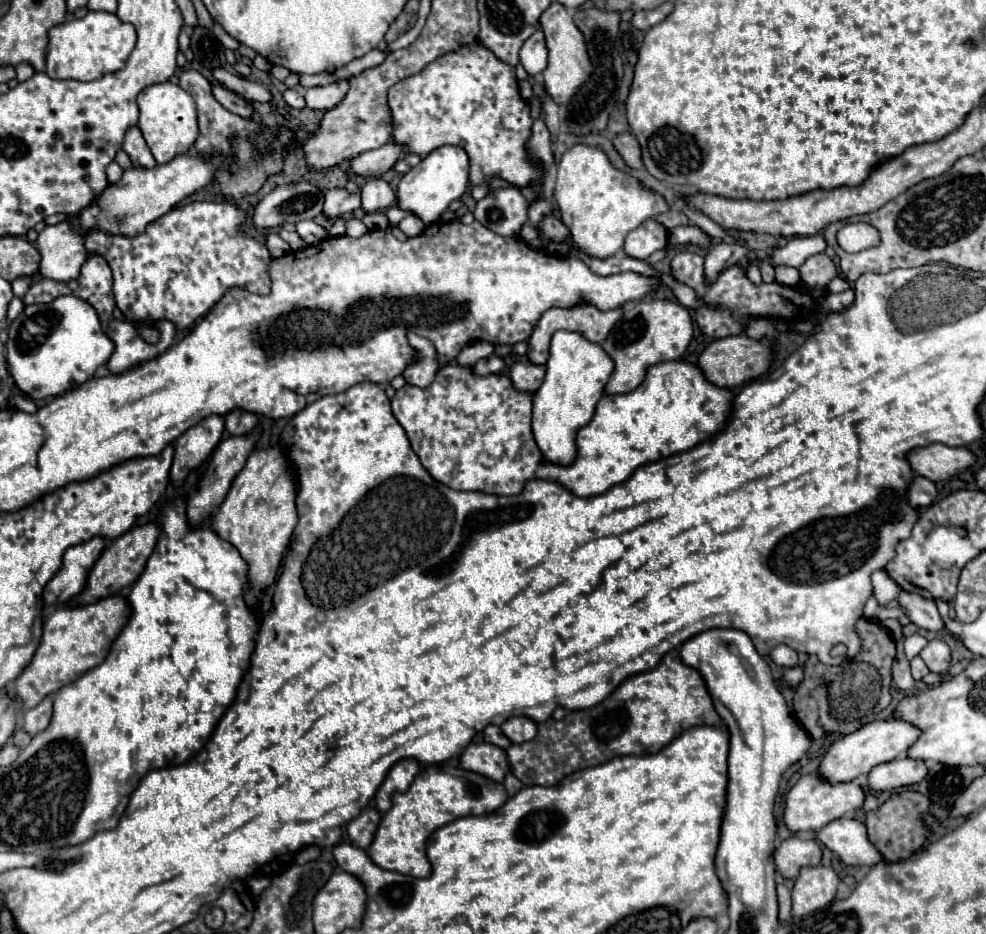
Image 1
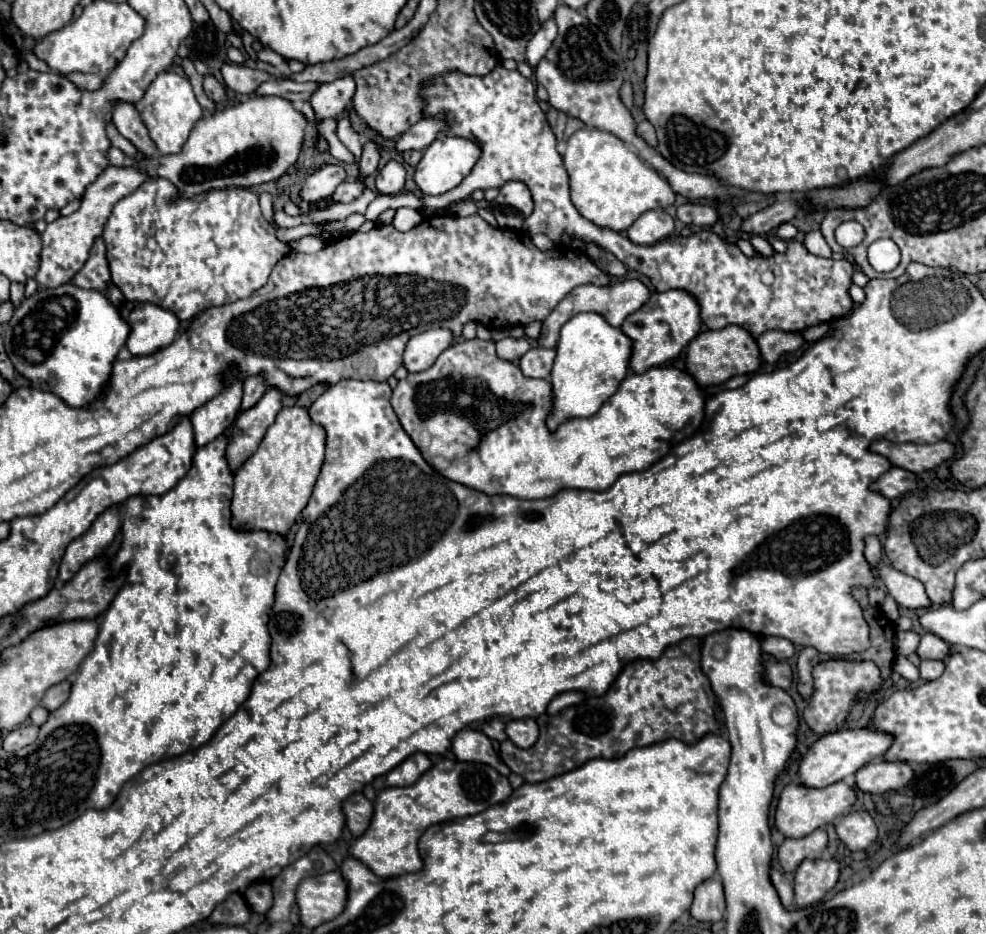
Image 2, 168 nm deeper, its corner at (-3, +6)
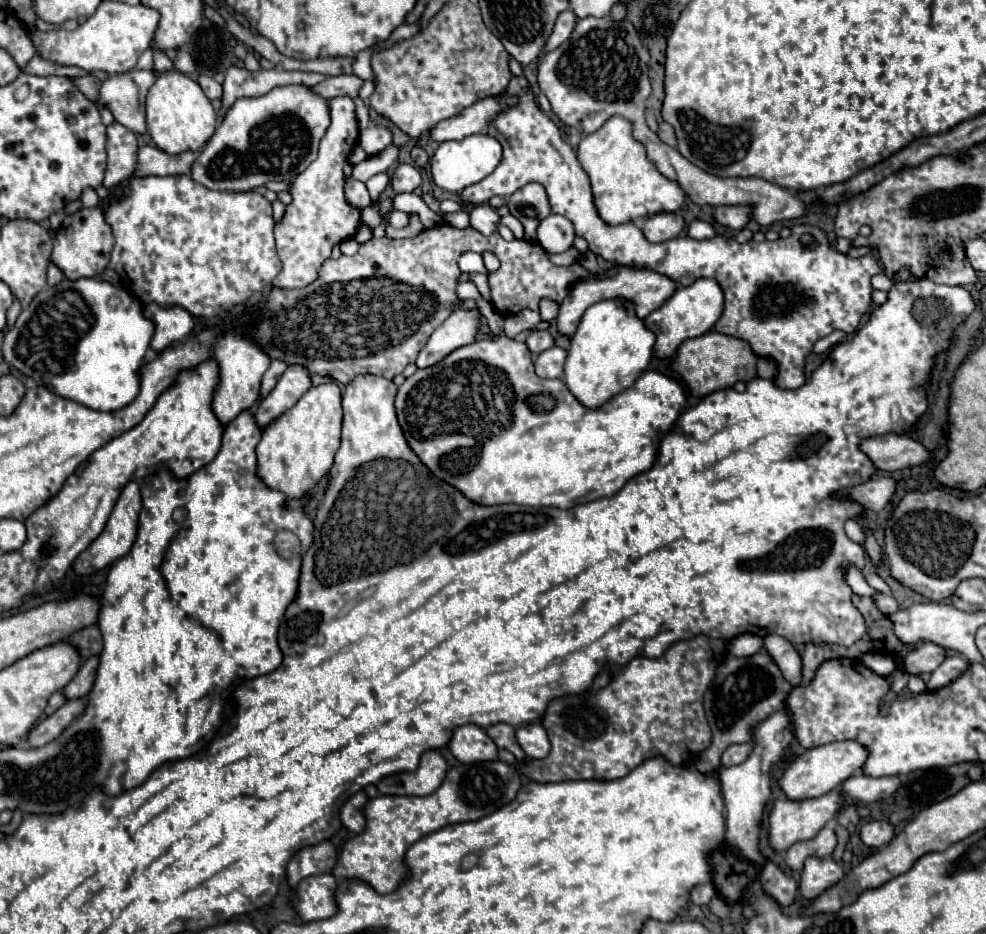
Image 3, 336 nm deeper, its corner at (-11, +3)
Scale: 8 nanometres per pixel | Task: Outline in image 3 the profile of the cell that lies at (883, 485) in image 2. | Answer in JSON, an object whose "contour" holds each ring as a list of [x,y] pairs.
{"contour":[[[875,475],[867,483],[861,483],[857,487],[847,489],[847,491],[841,491],[841,493],[847,493],[855,501],[859,501],[865,509],[877,513],[889,503],[889,499],[895,495],[895,491],[897,491],[897,481],[895,479]]]}

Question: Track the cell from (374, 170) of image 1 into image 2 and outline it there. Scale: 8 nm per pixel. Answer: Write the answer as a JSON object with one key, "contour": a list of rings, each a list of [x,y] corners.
{"contour":[[[421,118],[415,126],[411,126],[399,140],[397,140],[397,150],[407,152],[407,150],[423,150],[427,148],[437,134],[447,132],[447,122],[439,118]]]}

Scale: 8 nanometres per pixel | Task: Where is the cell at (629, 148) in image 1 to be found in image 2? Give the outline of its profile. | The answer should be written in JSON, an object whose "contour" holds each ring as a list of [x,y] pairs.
{"contour":[[[645,120],[645,122],[637,124],[637,134],[639,134],[639,136],[643,136],[643,138],[647,140],[647,144],[651,144],[651,146],[657,146],[657,136],[655,136],[655,128],[651,126],[651,122],[649,122],[649,120]]]}

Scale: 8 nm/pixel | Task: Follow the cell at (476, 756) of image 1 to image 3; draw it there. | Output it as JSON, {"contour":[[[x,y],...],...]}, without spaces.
{"contour":[[[463,725],[463,727],[455,729],[455,733],[449,741],[449,749],[461,763],[499,759],[497,745],[477,725]]]}

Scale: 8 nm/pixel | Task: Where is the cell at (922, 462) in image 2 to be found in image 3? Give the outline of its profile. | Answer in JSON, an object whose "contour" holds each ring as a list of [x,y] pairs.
{"contour":[[[879,435],[861,441],[861,449],[881,471],[899,471],[921,465],[931,459],[931,453],[907,435]]]}

